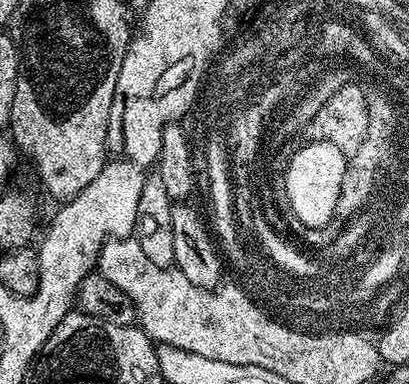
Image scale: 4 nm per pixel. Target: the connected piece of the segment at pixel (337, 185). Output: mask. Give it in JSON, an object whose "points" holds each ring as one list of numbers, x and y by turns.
{"points":[[318,141,296,148,284,174,284,197,287,210,300,227,324,229,331,221,332,214,340,207,342,177,346,173,347,164,344,150,333,143]]}

